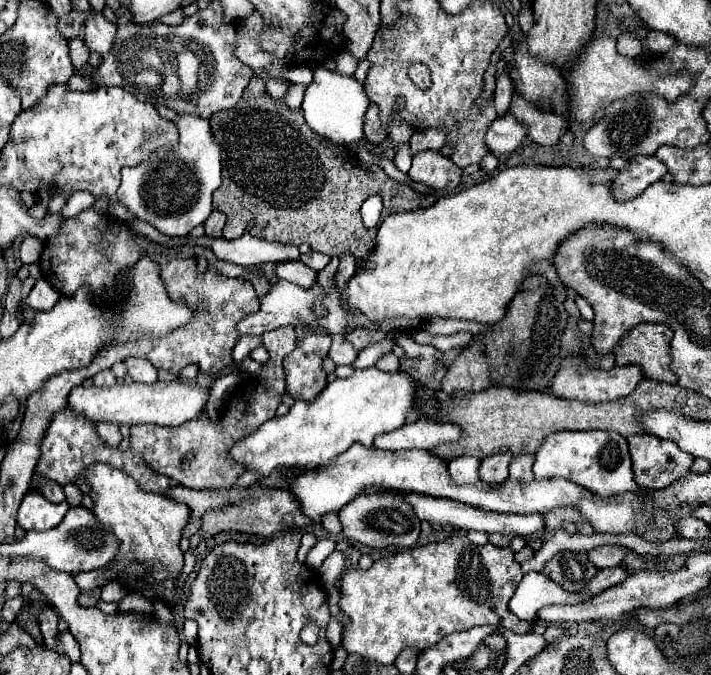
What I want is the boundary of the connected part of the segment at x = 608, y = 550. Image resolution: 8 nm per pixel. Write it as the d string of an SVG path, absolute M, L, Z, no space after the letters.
M603 545L603 547L595 547L589 551L589 559L597 569L617 567L621 565L623 557L625 557L625 549L619 545Z

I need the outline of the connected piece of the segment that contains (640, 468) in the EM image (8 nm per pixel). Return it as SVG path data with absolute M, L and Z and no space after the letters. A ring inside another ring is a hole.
M631 435L627 441L635 481L643 489L665 489L685 477L691 469L693 457L683 453L671 441L663 441L651 435Z

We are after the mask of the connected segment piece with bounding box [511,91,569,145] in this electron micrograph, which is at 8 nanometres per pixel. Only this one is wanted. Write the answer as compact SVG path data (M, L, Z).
M517 91L513 93L511 115L527 127L527 135L539 145L557 145L559 139L569 129L569 123L565 117L539 111L533 103L525 101Z

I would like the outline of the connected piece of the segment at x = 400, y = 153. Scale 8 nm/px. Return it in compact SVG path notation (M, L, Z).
M403 143L403 145L397 145L397 155L393 159L393 163L397 165L399 171L407 173L409 167L411 167L411 149L409 149L409 143Z

